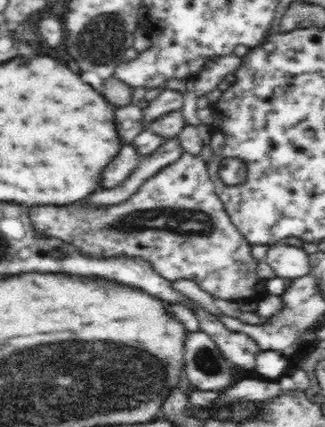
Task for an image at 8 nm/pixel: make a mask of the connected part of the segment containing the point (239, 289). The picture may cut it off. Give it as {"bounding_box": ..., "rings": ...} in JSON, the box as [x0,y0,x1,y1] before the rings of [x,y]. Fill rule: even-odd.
{"bounding_box":[29,151,267,302],"rings":[[[184,151],[181,154],[179,160],[175,160],[173,164],[161,168],[155,176],[149,177],[149,180],[145,180],[141,186],[137,189],[135,194],[132,194],[128,199],[123,202],[114,205],[103,205],[103,206],[89,206],[89,204],[75,204],[75,206],[37,206],[37,208],[31,208],[29,210],[29,218],[33,220],[33,228],[39,236],[45,236],[45,238],[59,238],[63,242],[69,242],[73,244],[79,252],[85,252],[89,256],[95,256],[97,258],[109,258],[109,257],[137,257],[150,262],[150,265],[155,269],[157,274],[160,274],[163,278],[175,282],[175,280],[194,280],[205,292],[211,294],[214,299],[220,298],[221,300],[228,300],[229,302],[237,302],[239,298],[249,298],[253,296],[255,292],[263,290],[266,288],[267,280],[257,278],[257,263],[253,256],[251,255],[252,244],[249,244],[245,237],[237,230],[235,224],[232,223],[228,212],[224,209],[224,204],[221,202],[219,196],[217,196],[216,189],[212,183],[207,163],[202,159],[200,155],[189,154]]]}

